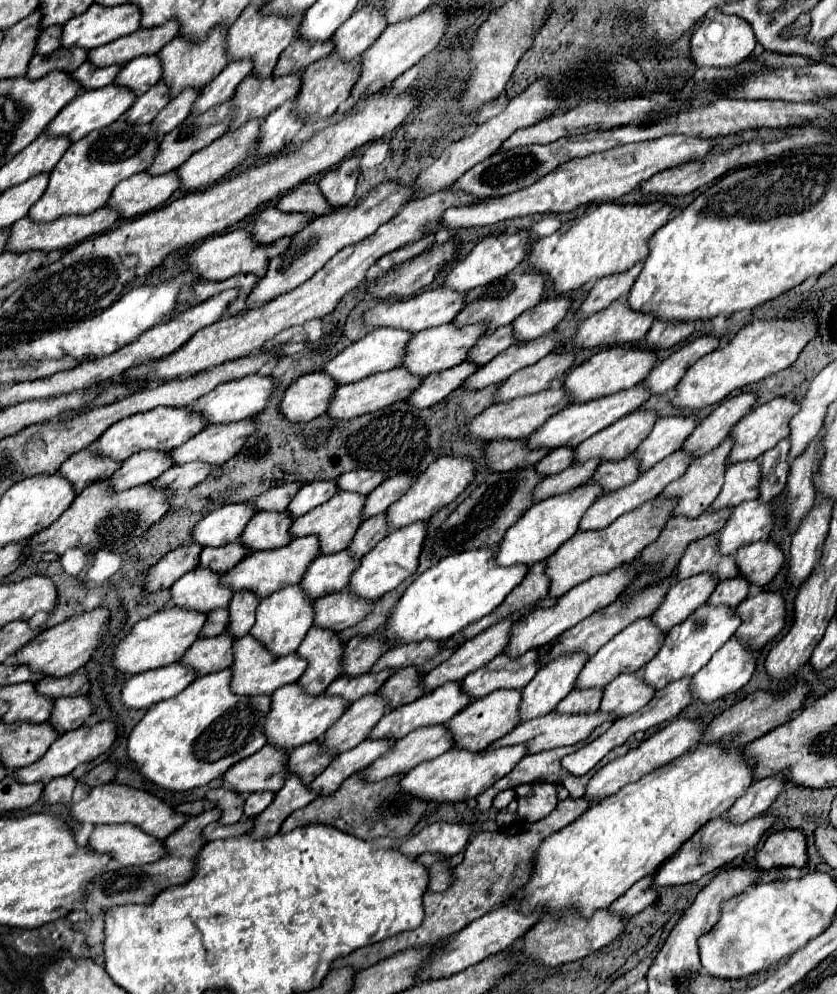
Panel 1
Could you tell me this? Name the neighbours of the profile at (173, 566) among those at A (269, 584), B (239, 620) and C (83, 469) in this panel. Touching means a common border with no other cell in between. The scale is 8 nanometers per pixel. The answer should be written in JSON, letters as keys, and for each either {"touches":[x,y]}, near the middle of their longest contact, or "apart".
{"A":"apart","B":"apart","C":"apart"}

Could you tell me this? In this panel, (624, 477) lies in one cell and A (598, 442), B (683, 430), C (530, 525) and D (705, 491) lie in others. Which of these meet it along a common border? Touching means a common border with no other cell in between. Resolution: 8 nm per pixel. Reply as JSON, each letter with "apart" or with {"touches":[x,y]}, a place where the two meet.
{"A":{"touches":[617,459]},"B":{"touches":[639,461]},"C":{"touches":[597,483]},"D":"apart"}

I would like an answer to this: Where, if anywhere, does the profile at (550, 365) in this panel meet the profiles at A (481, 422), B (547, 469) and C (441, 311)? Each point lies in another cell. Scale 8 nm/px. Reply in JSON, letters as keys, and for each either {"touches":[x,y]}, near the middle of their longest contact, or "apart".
{"A":{"touches":[524,395]},"B":"apart","C":"apart"}

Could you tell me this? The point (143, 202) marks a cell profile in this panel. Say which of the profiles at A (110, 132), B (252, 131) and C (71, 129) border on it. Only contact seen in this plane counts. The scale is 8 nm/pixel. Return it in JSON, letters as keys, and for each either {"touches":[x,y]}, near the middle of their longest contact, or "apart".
{"A":{"touches":[122,181]},"B":{"touches":[177,178]},"C":"apart"}

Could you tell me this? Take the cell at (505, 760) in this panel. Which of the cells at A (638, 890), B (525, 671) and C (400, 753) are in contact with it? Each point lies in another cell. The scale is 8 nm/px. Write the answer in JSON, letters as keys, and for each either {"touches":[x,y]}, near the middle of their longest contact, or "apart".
{"A":"apart","B":"apart","C":{"touches":[429,760]}}

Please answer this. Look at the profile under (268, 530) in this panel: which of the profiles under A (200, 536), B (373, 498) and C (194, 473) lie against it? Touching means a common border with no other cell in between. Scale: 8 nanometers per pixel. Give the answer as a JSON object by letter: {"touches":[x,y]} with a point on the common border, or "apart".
{"A":{"touches":[246,525]},"B":"apart","C":"apart"}

